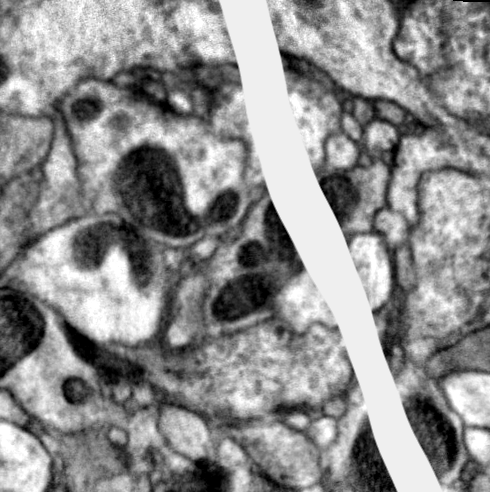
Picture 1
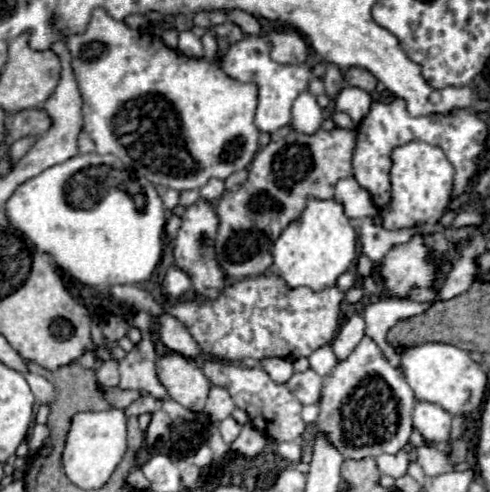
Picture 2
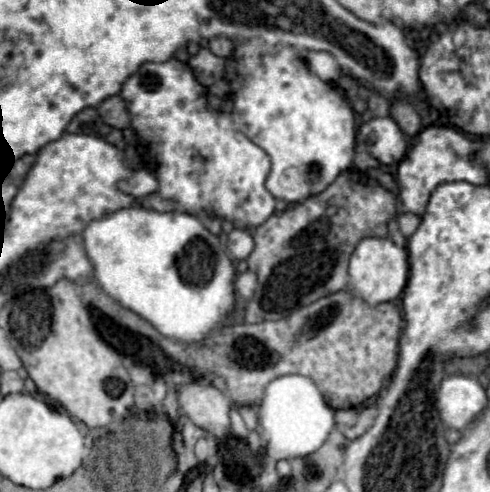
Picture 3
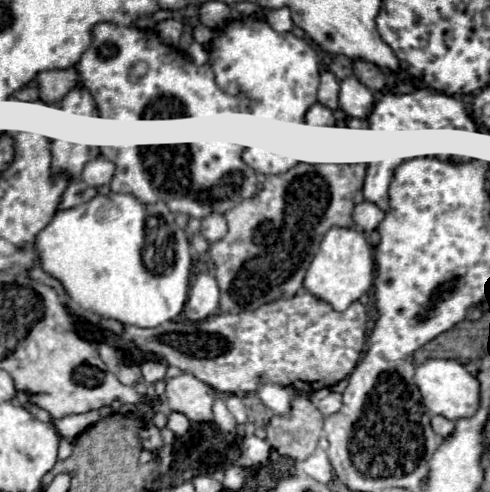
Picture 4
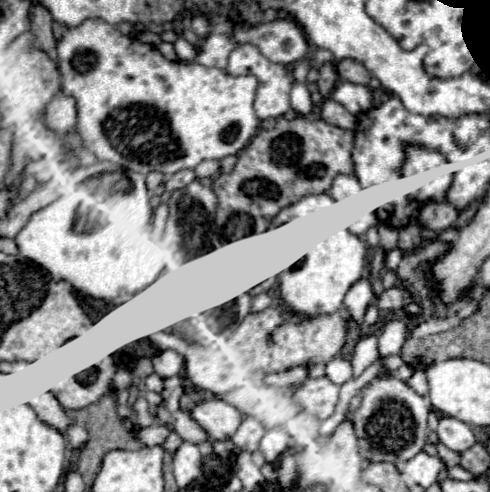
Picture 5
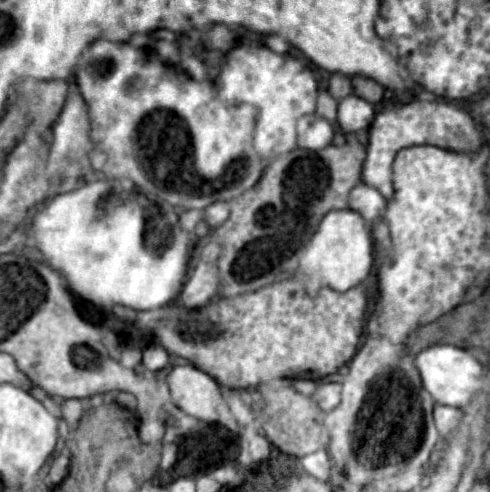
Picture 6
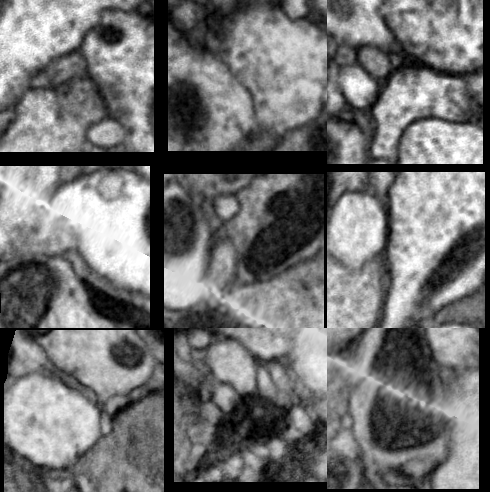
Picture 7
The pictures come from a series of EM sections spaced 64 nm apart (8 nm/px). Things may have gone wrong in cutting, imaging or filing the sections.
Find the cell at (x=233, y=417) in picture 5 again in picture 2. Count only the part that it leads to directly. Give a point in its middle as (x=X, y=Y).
(x=186, y=384)

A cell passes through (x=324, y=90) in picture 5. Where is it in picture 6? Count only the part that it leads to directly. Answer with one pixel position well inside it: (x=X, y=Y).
(x=340, y=87)

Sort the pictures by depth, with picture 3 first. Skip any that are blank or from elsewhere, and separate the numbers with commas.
3, 7, 4, 6, 1, 2, 5

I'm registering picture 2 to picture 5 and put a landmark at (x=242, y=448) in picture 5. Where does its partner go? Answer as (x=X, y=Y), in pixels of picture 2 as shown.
(x=213, y=418)

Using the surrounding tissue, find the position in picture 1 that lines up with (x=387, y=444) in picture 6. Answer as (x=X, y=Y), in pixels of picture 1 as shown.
(x=382, y=478)

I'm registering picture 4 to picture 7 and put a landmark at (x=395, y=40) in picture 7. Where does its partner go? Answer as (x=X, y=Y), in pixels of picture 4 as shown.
(x=392, y=56)

